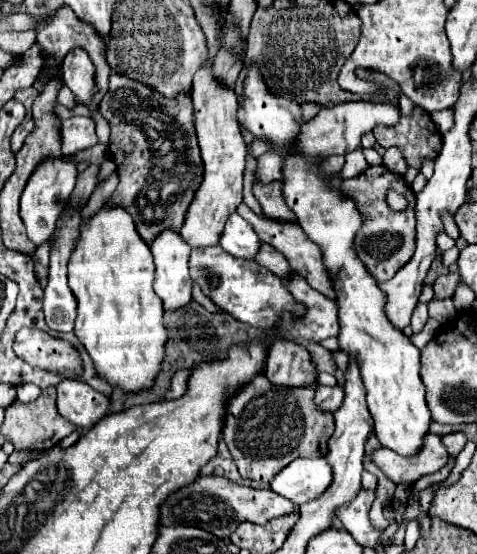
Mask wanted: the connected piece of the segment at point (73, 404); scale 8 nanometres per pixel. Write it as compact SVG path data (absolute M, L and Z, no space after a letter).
M64 380L56 386L58 412L78 428L92 428L108 412L108 398L80 380Z

